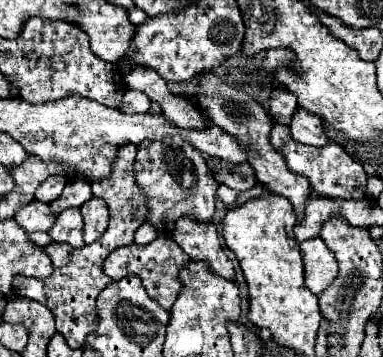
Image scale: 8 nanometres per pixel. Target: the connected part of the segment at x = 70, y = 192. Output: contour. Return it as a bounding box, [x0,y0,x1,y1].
[50,181,92,215]

